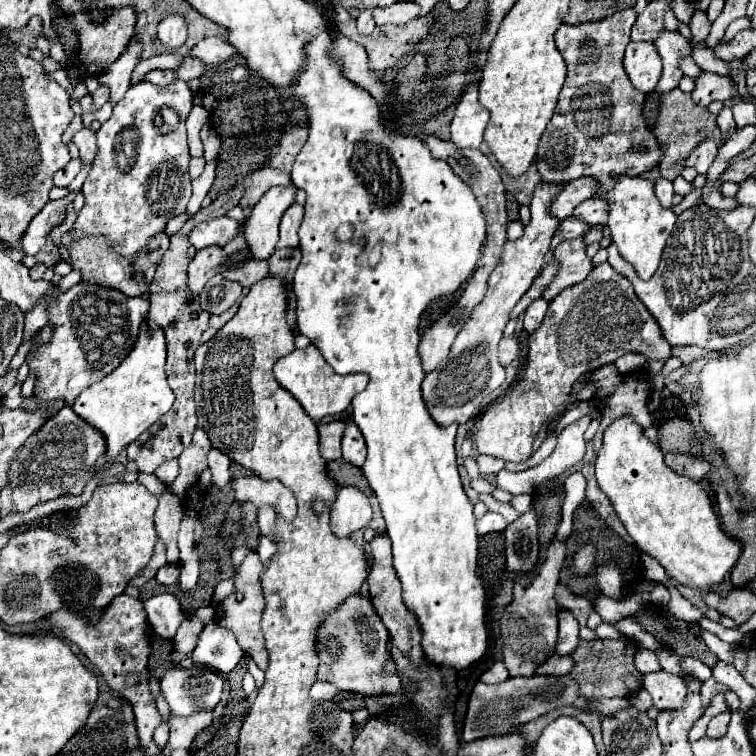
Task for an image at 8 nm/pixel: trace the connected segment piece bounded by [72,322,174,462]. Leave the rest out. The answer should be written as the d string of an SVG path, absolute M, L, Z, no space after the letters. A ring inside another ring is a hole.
M144 322L138 342L134 346L134 352L130 352L128 358L122 360L122 364L112 374L92 384L76 398L72 410L104 436L108 462L114 462L120 450L132 444L136 436L146 432L162 414L166 414L166 410L170 410L174 402L174 394L164 374L166 357L166 340L162 330L148 334L146 322Z

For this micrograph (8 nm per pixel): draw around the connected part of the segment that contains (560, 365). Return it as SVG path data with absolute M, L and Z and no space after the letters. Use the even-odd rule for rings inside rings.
M604 262L596 266L584 282L580 282L578 286L570 286L570 290L558 294L550 302L542 326L530 334L528 362L526 362L524 376L502 398L498 398L498 402L490 404L486 412L482 412L482 418L478 418L478 430L474 434L478 452L492 454L504 462L522 462L530 458L536 434L546 422L552 422L554 418L558 418L558 414L564 410L570 398L570 392L580 376L590 374L602 368L604 364L616 362L626 352L640 352L648 360L672 356L670 346L664 340L658 322L648 312L648 308L638 300L630 282L624 276L620 276L608 262Z

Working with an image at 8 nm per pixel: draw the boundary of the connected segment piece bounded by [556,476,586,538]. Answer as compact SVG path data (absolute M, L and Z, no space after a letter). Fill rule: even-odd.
M568 476L564 480L564 490L566 490L566 498L564 498L564 506L562 506L562 522L556 532L556 536L560 536L560 538L568 538L568 534L572 530L572 512L584 500L584 490L586 490L584 476Z

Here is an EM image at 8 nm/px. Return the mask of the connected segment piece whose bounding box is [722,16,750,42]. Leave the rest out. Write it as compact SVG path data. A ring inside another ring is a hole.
M738 18L738 20L734 20L728 28L726 28L726 34L724 34L724 38L722 38L722 42L728 42L728 40L732 40L740 30L746 30L746 28L750 28L750 18Z

